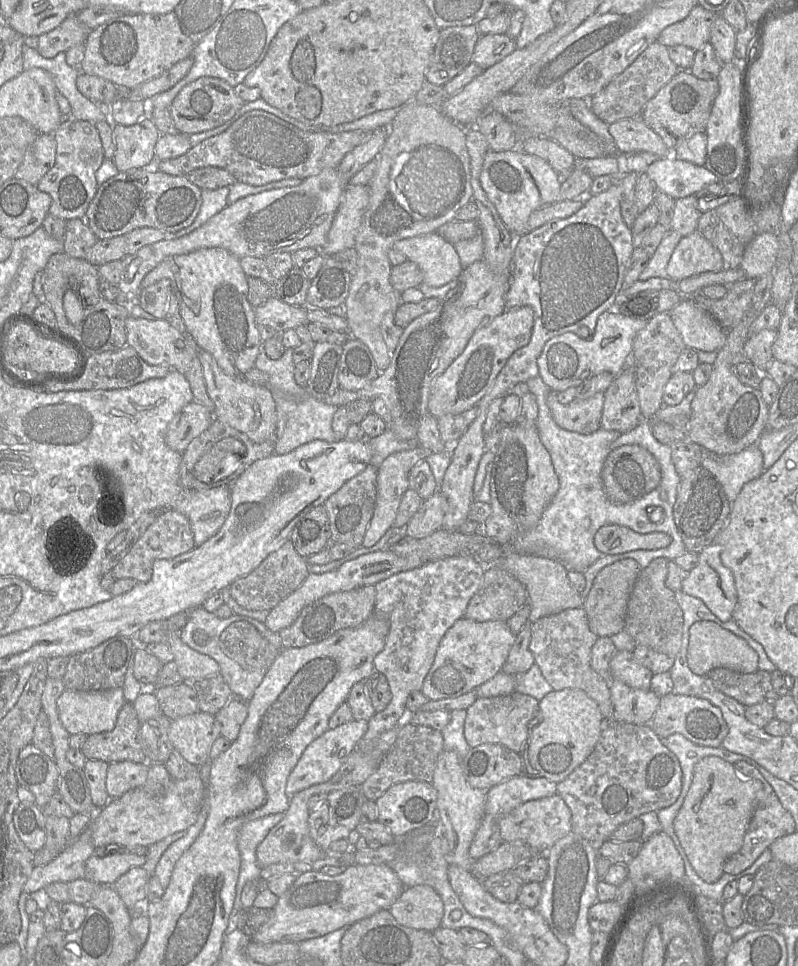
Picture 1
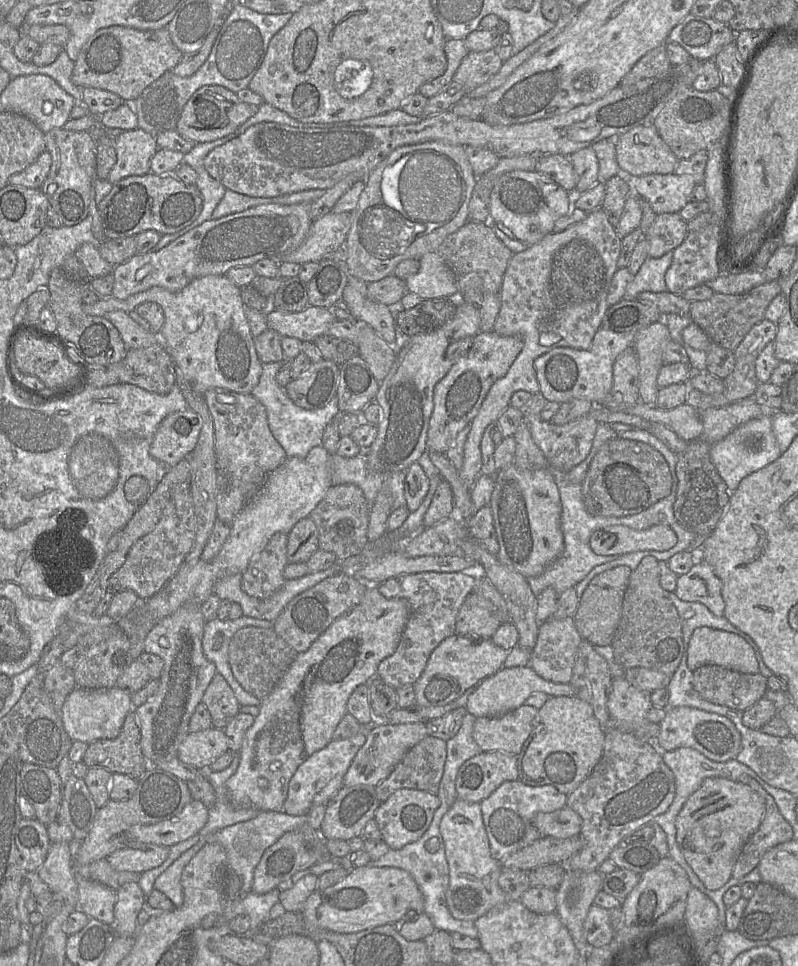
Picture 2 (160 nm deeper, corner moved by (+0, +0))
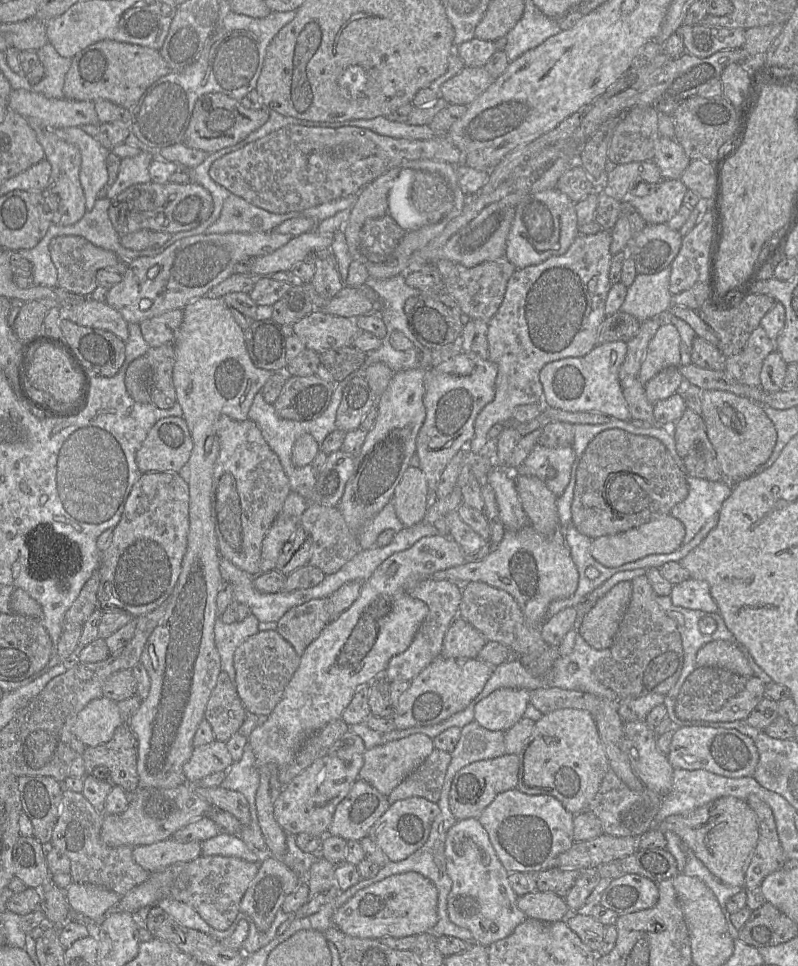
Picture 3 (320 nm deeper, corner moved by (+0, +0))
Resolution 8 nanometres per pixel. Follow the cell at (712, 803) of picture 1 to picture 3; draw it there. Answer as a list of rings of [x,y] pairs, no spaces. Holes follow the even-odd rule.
[[[733,796],[721,797],[687,815],[667,817],[661,822],[659,831],[676,833],[721,883],[745,887],[747,864],[759,838],[756,813],[746,801]]]

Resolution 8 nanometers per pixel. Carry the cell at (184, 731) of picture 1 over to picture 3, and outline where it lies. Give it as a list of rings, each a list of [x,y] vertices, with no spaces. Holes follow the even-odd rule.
[[[214,740],[194,747],[191,757],[183,765],[183,773],[188,783],[198,783],[208,775],[231,767],[234,760],[226,743]]]

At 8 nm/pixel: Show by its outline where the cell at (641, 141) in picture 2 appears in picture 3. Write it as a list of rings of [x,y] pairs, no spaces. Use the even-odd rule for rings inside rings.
[[[660,135],[657,152],[652,161],[660,169],[663,179],[680,179],[691,160],[675,139]]]

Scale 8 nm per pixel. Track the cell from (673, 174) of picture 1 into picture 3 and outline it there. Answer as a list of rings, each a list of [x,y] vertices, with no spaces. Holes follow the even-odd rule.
[[[680,179],[640,182],[629,189],[624,201],[630,202],[647,224],[662,224],[677,214],[686,191],[687,187]]]

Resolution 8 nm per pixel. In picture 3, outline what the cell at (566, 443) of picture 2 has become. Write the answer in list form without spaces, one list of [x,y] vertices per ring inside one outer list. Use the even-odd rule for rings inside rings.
[[[536,444],[523,463],[513,471],[513,476],[535,476],[545,482],[548,489],[558,498],[565,491],[575,460],[572,445],[557,448],[548,448]],[[554,468],[556,475],[547,479],[547,469]]]

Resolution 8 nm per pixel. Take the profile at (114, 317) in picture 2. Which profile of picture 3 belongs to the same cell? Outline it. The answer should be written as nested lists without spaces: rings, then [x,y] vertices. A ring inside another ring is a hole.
[[[86,297],[83,303],[71,308],[69,320],[80,326],[110,331],[124,342],[128,339],[128,323],[106,302],[98,302]]]

